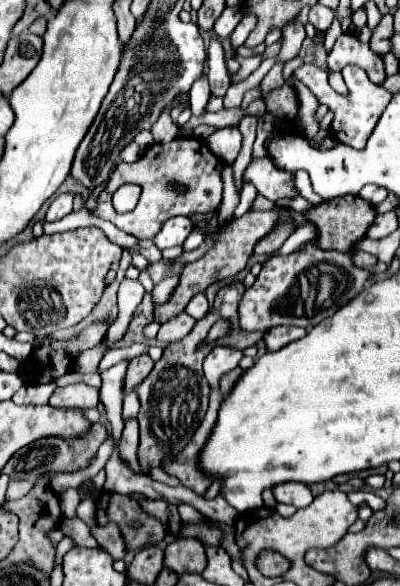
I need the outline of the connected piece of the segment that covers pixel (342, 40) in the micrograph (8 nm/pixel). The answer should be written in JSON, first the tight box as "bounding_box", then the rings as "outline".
{"bounding_box":[326,35,384,85],"outline":[[[340,35],[336,39],[326,57],[326,65],[330,71],[342,71],[346,65],[360,65],[376,85],[384,81],[382,55],[372,53],[368,43],[360,43],[354,35]]]}

